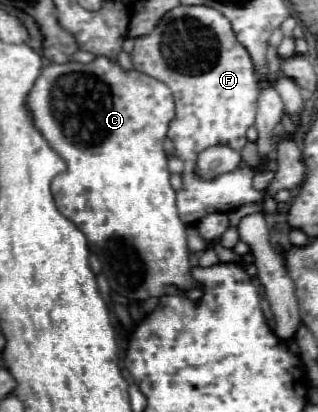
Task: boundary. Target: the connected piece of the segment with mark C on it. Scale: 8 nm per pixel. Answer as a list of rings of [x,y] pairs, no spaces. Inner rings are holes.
[[[97,56],[89,64],[67,62],[45,66],[29,92],[29,112],[33,112],[37,130],[67,164],[67,170],[51,182],[57,210],[85,232],[89,250],[101,260],[109,286],[131,300],[187,294],[189,300],[199,302],[203,288],[191,276],[187,226],[177,214],[175,190],[169,184],[167,156],[163,150],[169,122],[175,116],[171,90],[143,72],[125,72],[119,64]]]

